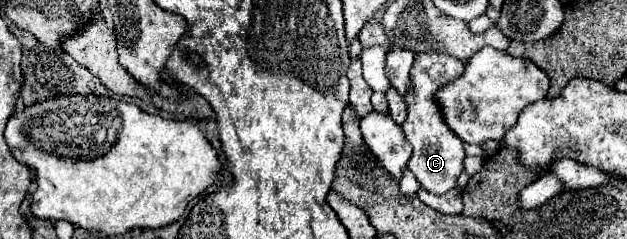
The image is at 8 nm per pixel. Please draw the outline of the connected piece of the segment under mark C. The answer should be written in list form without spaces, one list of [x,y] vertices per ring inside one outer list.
[[[444,53],[416,55],[410,71],[410,91],[404,97],[408,107],[408,117],[402,123],[402,131],[408,143],[414,147],[412,157],[408,161],[408,169],[416,175],[422,189],[434,195],[444,195],[446,191],[450,191],[456,185],[458,175],[464,171],[462,161],[466,155],[462,141],[460,137],[456,137],[456,133],[452,133],[452,129],[448,129],[448,125],[444,125],[444,115],[434,97],[440,91],[440,87],[448,85],[450,81],[456,81],[462,73],[464,73],[464,63],[450,55]]]

